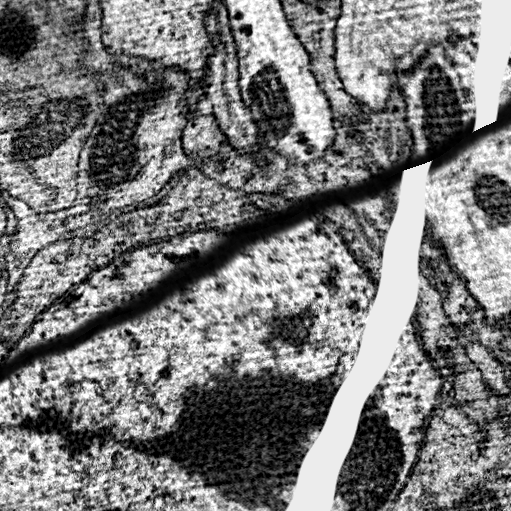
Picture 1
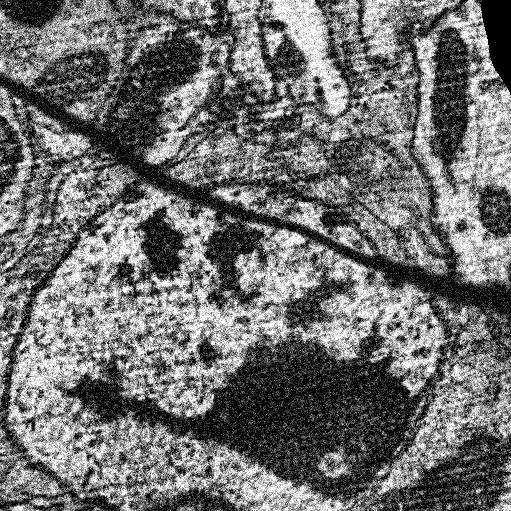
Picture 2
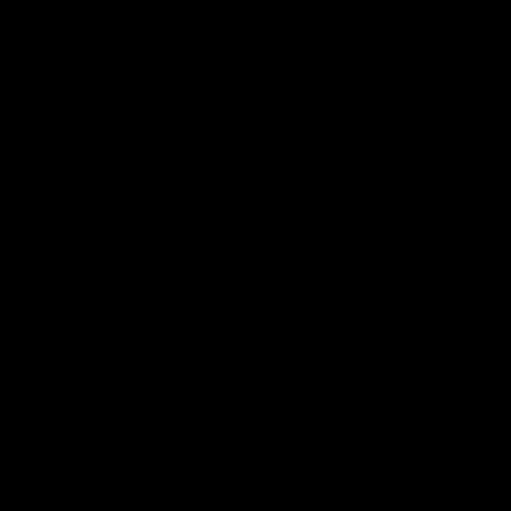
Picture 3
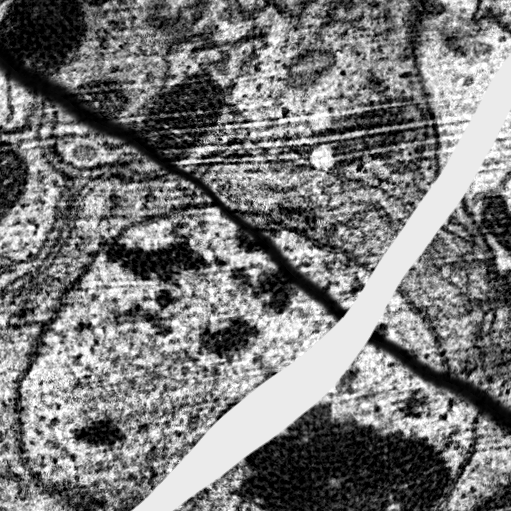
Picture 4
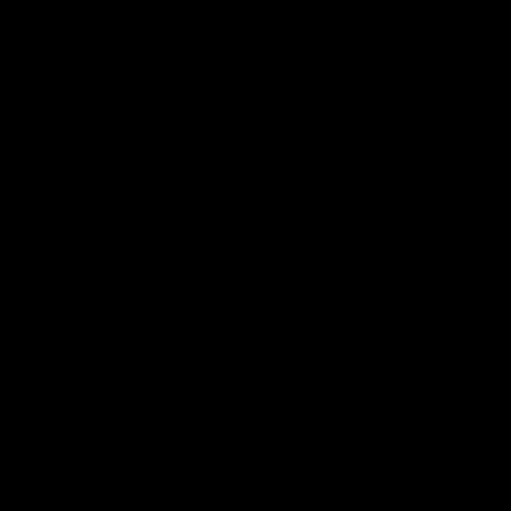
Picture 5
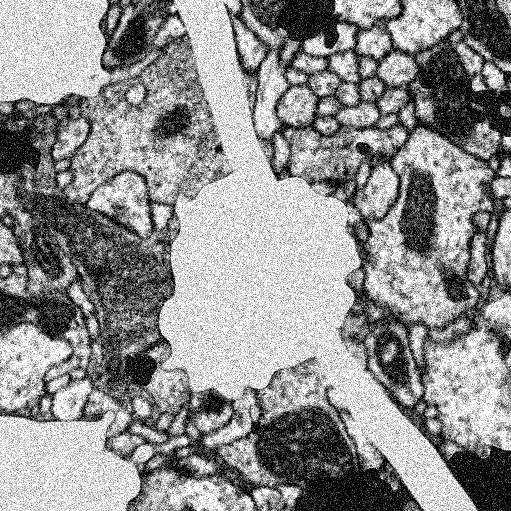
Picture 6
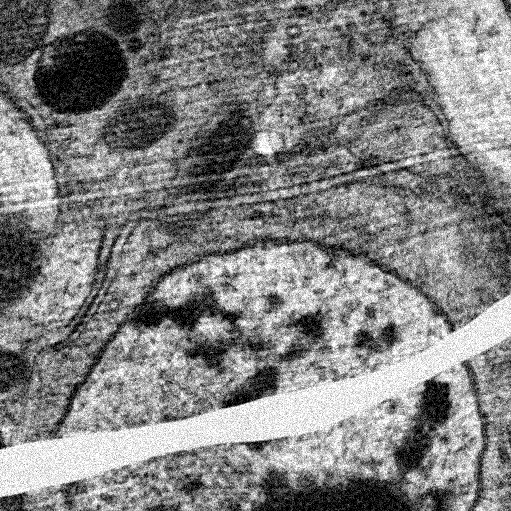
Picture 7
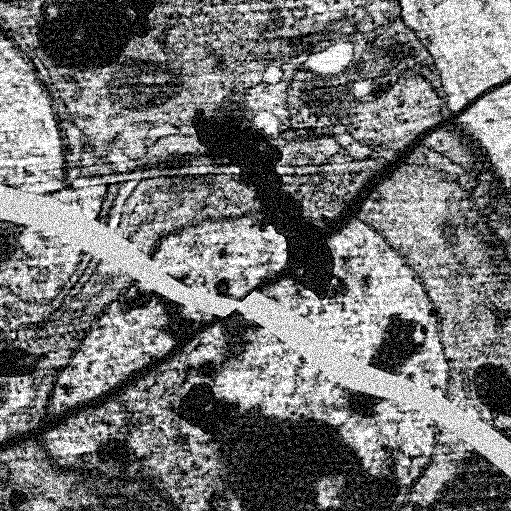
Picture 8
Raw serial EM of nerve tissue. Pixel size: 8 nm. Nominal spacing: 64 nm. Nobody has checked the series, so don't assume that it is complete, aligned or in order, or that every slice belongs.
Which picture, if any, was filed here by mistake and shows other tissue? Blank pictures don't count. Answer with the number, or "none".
6

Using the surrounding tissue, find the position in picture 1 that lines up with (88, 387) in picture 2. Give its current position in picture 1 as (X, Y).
(50, 421)

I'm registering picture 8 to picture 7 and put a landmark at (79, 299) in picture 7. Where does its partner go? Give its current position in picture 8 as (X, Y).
(62, 279)

